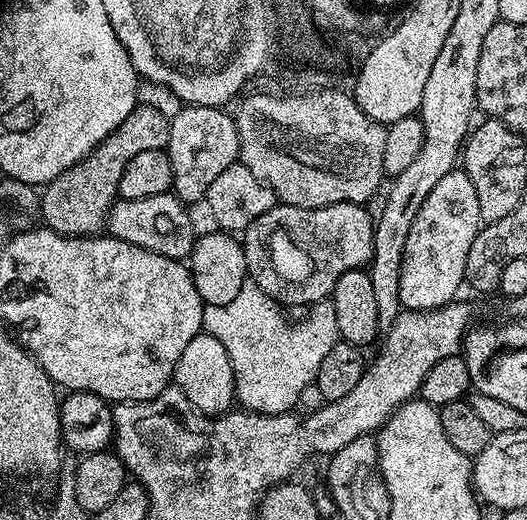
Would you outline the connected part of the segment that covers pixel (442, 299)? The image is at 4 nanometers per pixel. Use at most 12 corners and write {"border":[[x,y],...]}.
{"border":[[463,170],[443,174],[407,234],[402,309],[454,303],[479,198]]}

